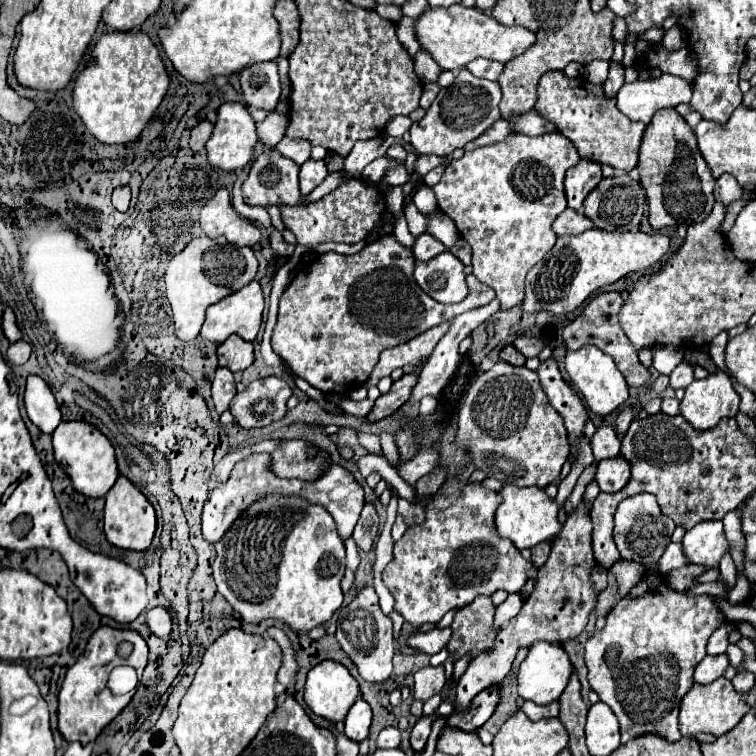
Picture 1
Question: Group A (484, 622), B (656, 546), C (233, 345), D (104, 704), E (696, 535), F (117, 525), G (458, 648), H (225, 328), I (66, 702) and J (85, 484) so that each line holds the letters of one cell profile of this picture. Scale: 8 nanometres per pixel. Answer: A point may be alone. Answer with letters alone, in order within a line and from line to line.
A G
B
C
D I
E
F
H
J

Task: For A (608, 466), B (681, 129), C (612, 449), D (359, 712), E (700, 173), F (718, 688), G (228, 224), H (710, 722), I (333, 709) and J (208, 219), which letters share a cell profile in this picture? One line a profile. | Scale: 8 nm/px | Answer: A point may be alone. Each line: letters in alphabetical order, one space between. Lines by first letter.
A
B E
C
D
F H
G J
I

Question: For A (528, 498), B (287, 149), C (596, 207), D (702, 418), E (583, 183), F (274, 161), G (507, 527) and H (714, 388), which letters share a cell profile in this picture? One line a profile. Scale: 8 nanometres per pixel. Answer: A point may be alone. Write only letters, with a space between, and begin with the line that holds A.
A G
B
C
D H
E
F

